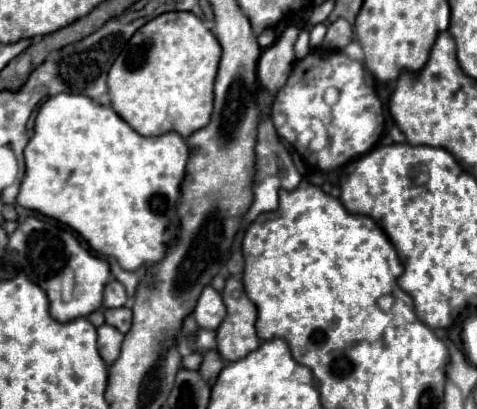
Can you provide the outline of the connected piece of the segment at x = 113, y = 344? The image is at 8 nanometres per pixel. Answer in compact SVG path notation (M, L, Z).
M102 324L102 326L98 328L98 350L100 350L102 360L104 360L108 366L118 358L122 340L124 340L124 334L116 332L116 328L112 328L112 326L108 326L108 324Z

